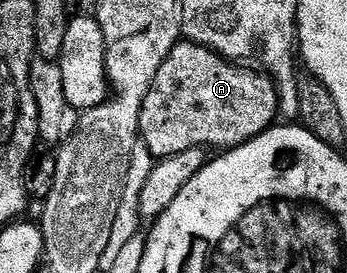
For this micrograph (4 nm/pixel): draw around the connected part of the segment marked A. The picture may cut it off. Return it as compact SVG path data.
M183 39L170 52L168 59L160 63L160 71L156 71L156 79L142 104L138 132L141 144L146 145L155 159L161 159L193 149L210 151L235 149L237 145L248 143L265 129L271 128L279 117L278 86L265 72L228 61L225 57L194 41Z

